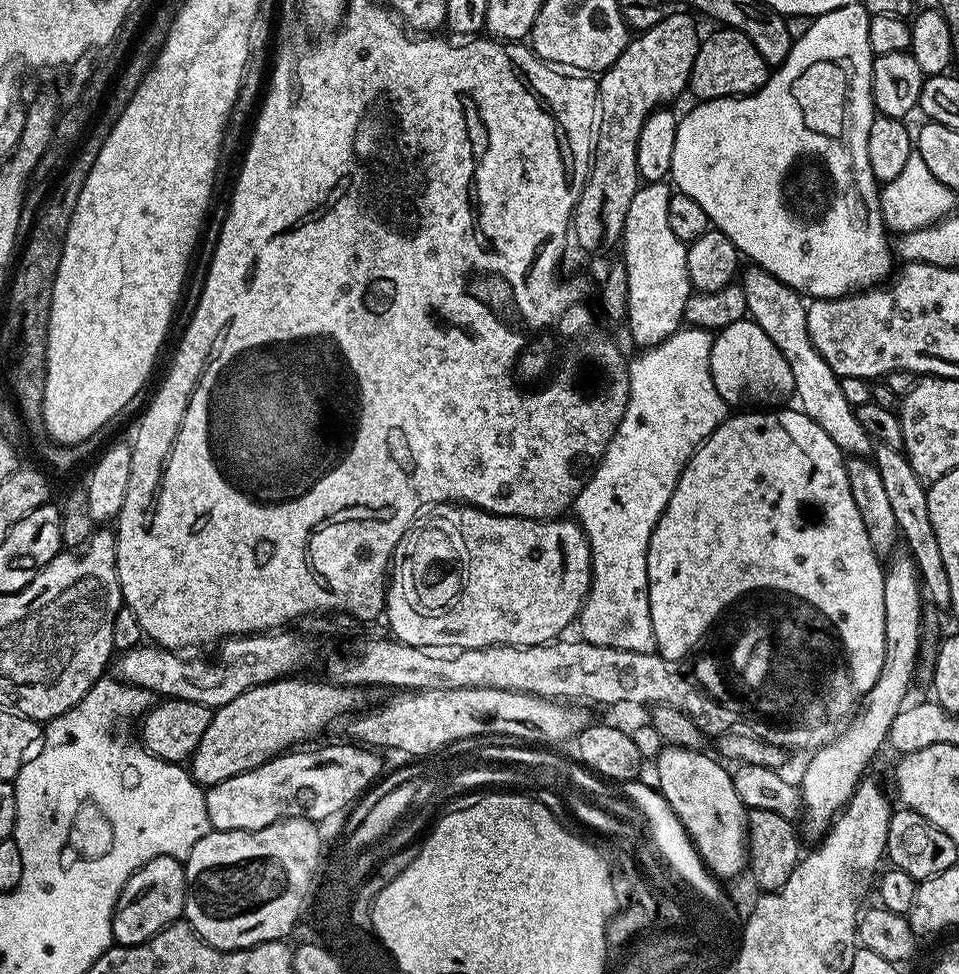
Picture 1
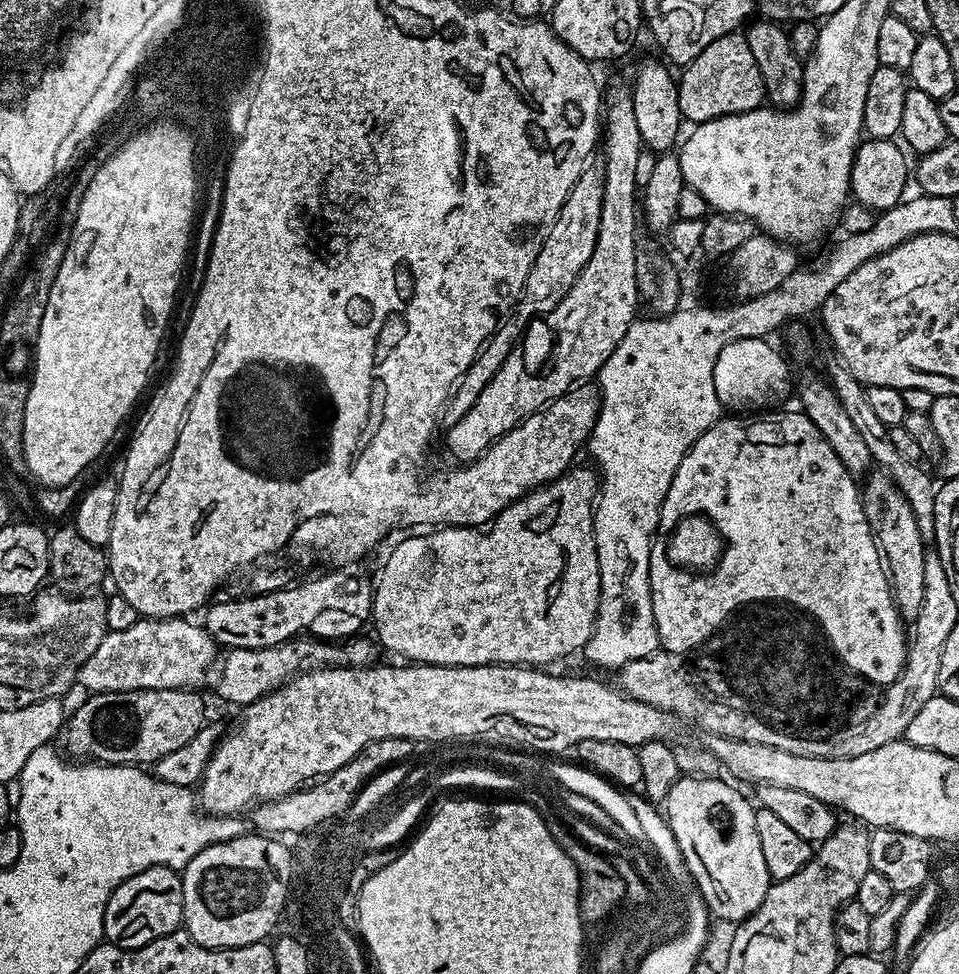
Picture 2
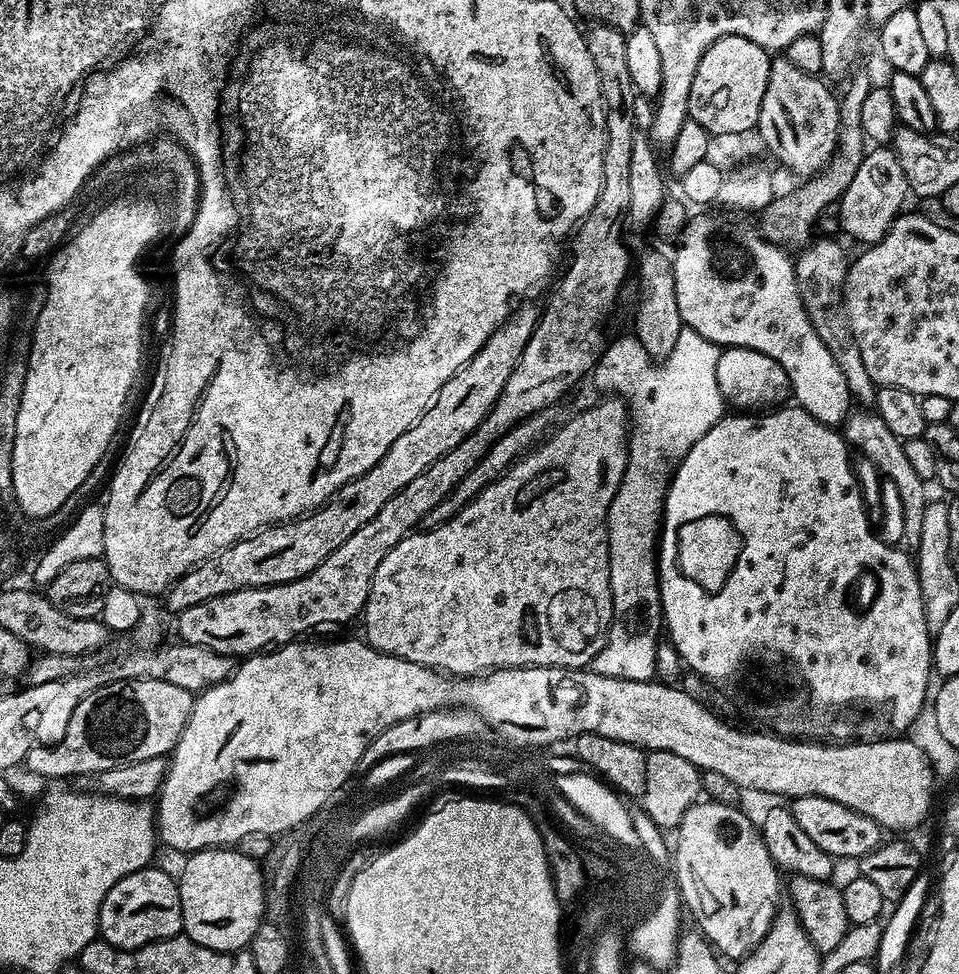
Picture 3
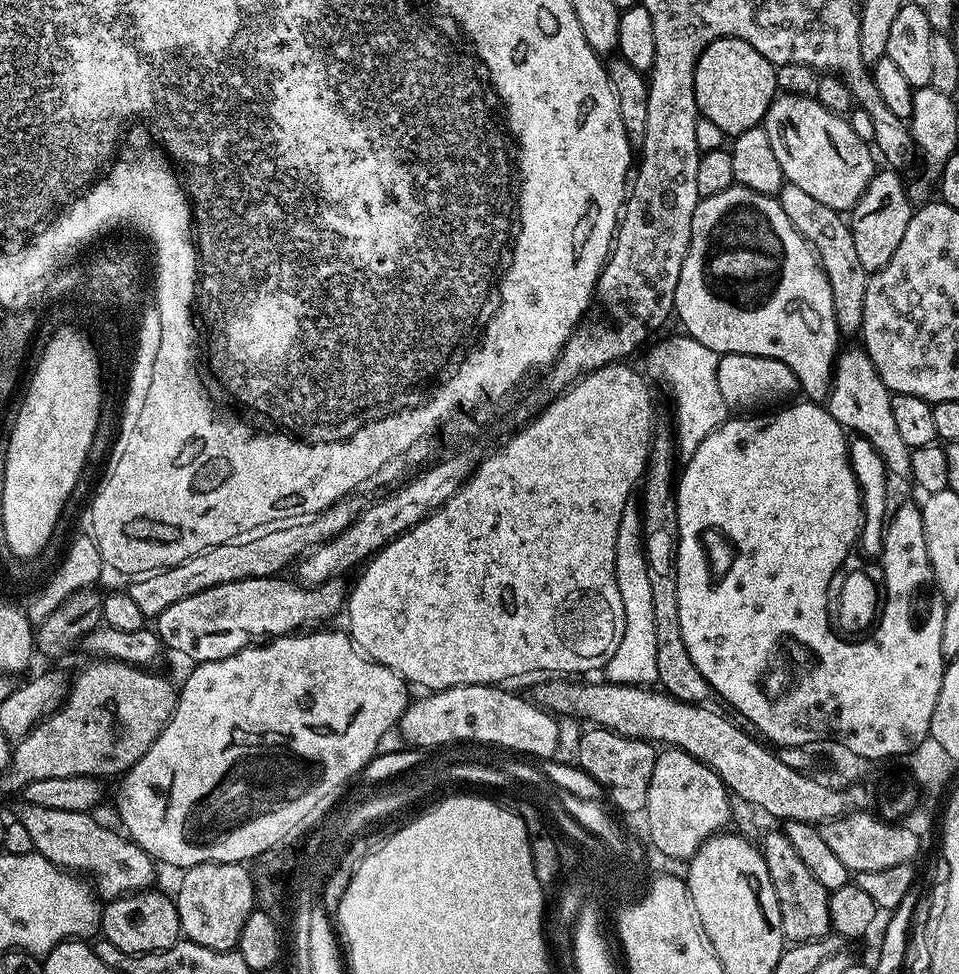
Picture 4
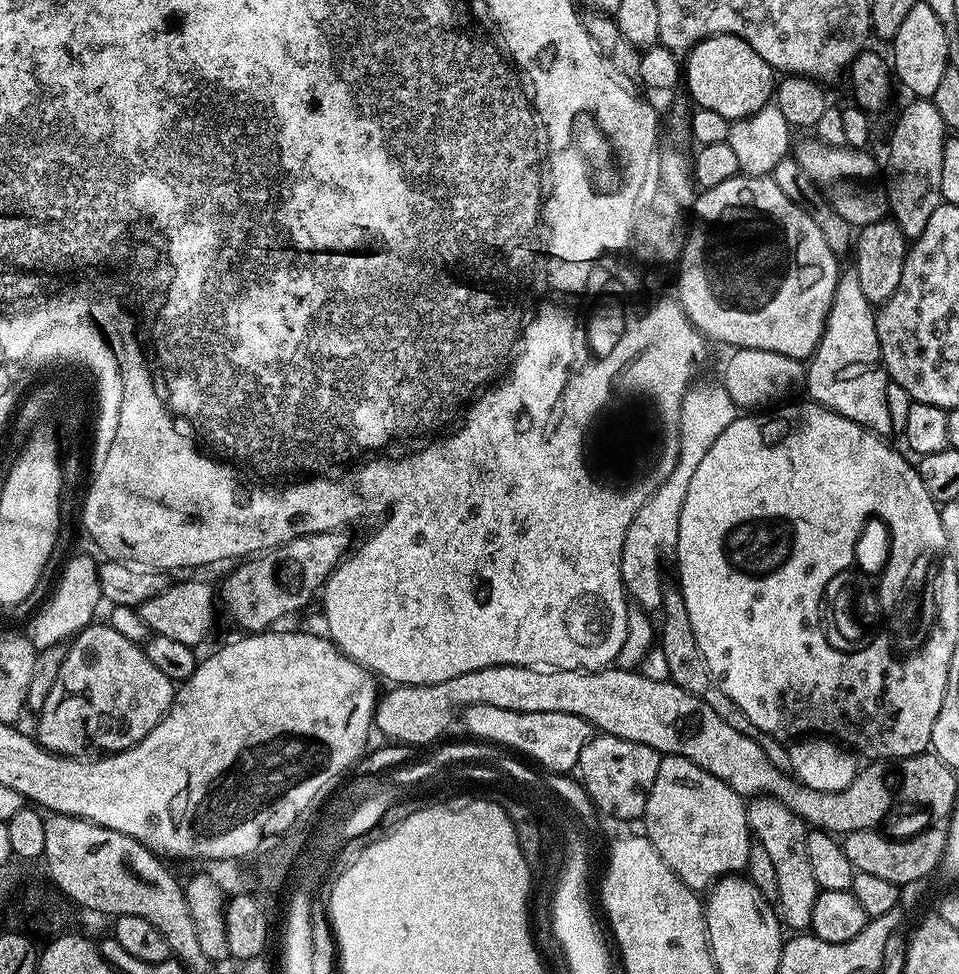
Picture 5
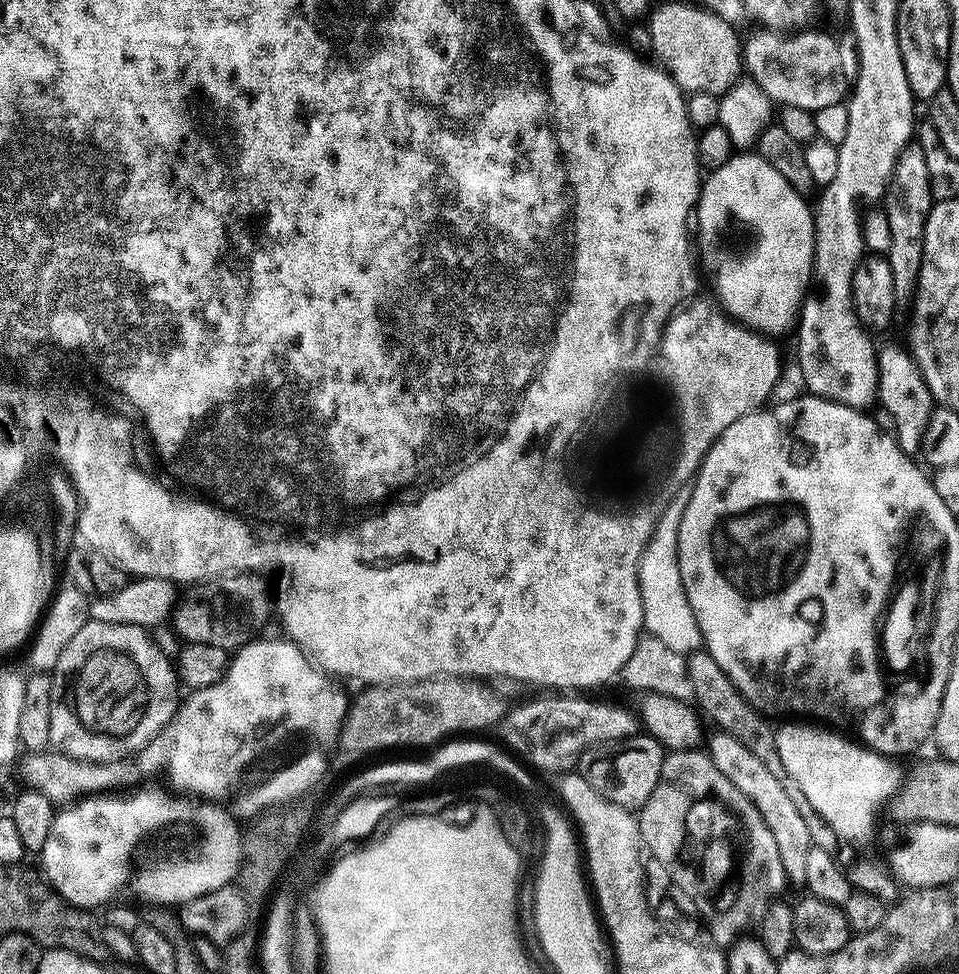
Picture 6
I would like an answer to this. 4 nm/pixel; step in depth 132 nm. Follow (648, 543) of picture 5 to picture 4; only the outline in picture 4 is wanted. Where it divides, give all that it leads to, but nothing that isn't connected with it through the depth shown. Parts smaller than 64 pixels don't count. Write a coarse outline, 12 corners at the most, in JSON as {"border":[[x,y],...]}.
{"border":[[692,336],[662,341],[652,368],[672,395],[687,462],[729,419],[721,353]]}

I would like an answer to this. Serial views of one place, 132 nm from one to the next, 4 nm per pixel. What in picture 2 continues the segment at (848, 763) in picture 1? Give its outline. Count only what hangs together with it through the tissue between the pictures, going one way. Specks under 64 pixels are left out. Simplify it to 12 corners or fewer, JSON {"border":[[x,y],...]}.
{"border":[[887,472],[863,499],[880,500],[874,535],[901,620],[922,610],[926,554],[914,510]]}

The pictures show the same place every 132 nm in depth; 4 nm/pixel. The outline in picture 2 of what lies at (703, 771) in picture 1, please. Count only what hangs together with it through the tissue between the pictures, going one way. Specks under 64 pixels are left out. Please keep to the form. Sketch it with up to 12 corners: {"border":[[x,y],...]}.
{"border":[[681,775],[666,819],[715,919],[743,922],[770,877],[757,809]]}

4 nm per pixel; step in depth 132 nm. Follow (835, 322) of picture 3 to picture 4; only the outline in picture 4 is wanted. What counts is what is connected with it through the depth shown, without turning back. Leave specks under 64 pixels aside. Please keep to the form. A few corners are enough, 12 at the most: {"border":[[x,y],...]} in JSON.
{"border":[[785,183],[786,218],[830,282],[837,328],[859,333],[870,273],[849,221]]}

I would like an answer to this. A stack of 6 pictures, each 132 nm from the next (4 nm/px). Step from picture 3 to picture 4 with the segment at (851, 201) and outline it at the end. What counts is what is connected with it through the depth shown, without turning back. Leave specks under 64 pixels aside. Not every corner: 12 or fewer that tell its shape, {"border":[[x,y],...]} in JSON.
{"border":[[896,170],[877,171],[850,212],[870,274],[886,266],[914,204]]}

